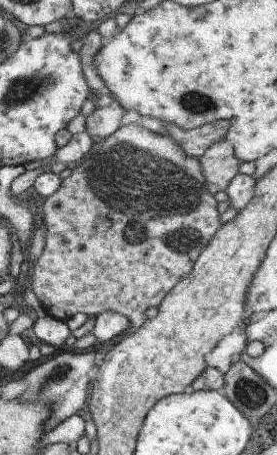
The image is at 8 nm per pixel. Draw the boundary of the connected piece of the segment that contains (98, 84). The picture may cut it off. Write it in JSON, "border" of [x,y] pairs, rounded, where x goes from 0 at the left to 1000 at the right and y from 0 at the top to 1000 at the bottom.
{"border":[[[343,59],[329,73],[314,73],[314,81],[300,86],[300,103],[292,103],[292,138],[300,138],[300,152],[307,152],[307,169],[314,169],[329,200],[350,213],[401,204],[394,191],[379,187],[379,178],[372,178],[372,165],[343,147],[343,121],[357,121],[372,99],[379,99],[379,81],[365,81],[350,59]]]}

